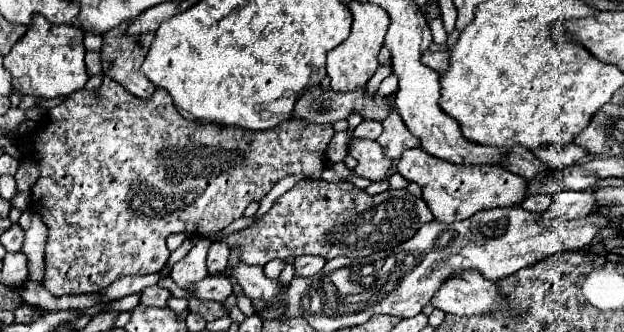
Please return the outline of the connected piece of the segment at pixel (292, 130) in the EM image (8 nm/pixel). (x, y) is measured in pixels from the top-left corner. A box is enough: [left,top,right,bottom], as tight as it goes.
[31,77,335,297]

